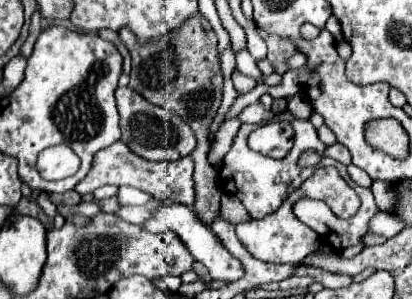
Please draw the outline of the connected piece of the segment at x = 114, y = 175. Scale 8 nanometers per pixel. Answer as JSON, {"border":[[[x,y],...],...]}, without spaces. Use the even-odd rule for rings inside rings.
{"border":[[[116,141],[110,147],[106,147],[104,151],[96,153],[96,159],[94,159],[92,169],[88,171],[86,179],[80,181],[74,189],[80,195],[88,195],[94,189],[104,187],[104,185],[116,185],[116,187],[132,185],[132,187],[138,187],[144,193],[152,195],[160,203],[182,203],[182,205],[192,207],[194,205],[192,171],[194,171],[192,157],[184,157],[184,159],[174,161],[174,163],[166,163],[166,161],[152,163],[152,161],[146,161],[146,159],[140,159],[138,155],[134,155],[122,141]]]}

